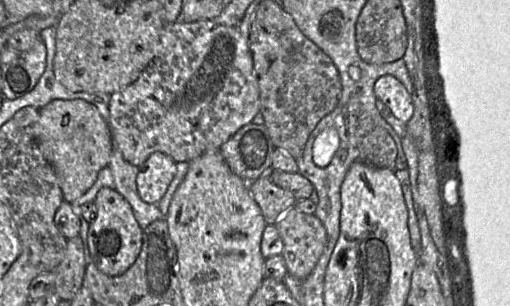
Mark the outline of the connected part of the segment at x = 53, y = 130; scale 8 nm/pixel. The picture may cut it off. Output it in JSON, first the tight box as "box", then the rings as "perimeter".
{"box":[33,99,113,204],"perimeter":[[[55,99],[40,108],[33,135],[59,179],[63,200],[70,204],[91,188],[101,169],[109,166],[113,150],[110,126],[98,108],[84,99]]]}

